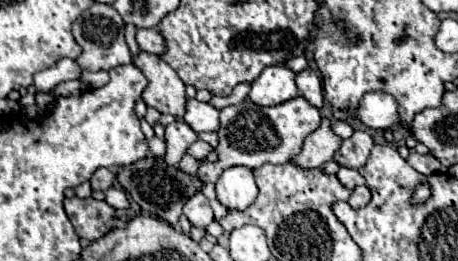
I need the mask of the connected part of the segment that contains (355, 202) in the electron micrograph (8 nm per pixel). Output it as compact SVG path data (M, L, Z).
M366 186L354 188L352 194L350 194L350 198L348 198L348 204L352 208L364 208L368 202L370 202L370 190Z

